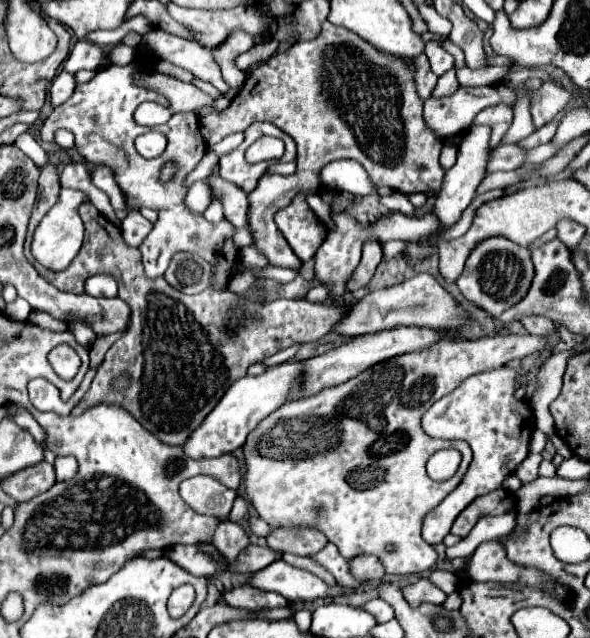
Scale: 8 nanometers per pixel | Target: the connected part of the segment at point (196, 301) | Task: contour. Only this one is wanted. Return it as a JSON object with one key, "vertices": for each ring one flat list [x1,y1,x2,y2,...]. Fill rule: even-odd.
{"vertices":[[49,161,41,167,39,197,31,215,25,239,25,255,31,265,45,277,53,287,69,293,81,294,83,281,95,273,113,275,119,283,119,297,131,307,133,321,127,333,113,343,105,353,105,359,85,393,77,403,79,413,87,405,107,401,125,407,151,435,167,445,183,445,205,415,219,403,227,387,247,373,247,367,263,361,265,357,283,351,295,343,305,345,331,333,333,325,343,317,341,307,309,303,305,299,277,299,277,301,251,301,231,291,205,289,197,295,185,295,173,289,163,277,149,279,141,265,141,253,135,247,125,245,121,229,107,221,91,201,81,203,79,215,85,223,85,239,79,255,63,271,45,269,31,253,31,241,35,227,58,200,61,189,59,171],[231,305,243,305,257,319,247,327,231,333,225,329,227,311],[119,375,129,377,125,389,113,389,113,381]]}

